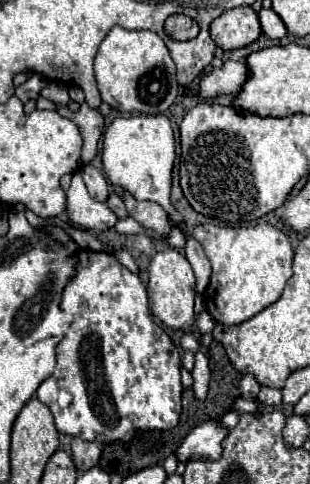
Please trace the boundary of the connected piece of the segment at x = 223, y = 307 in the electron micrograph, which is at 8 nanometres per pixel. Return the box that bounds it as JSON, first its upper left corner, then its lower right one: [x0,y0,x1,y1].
[192,223,294,325]

